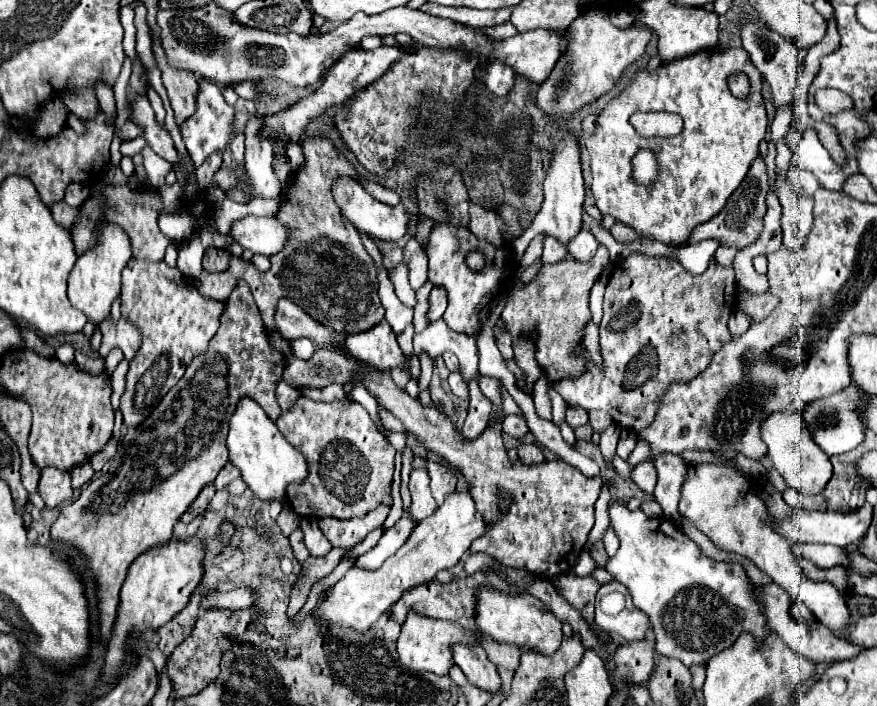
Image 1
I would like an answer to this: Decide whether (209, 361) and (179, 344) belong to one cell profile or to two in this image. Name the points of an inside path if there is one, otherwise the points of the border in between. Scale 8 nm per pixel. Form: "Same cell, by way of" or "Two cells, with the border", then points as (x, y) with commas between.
Two cells, with the border (172, 386), (178, 383), (178, 380), (184, 375), (186, 368), (192, 363), (192, 360), (198, 354), (205, 352), (210, 340), (216, 335), (220, 322)

